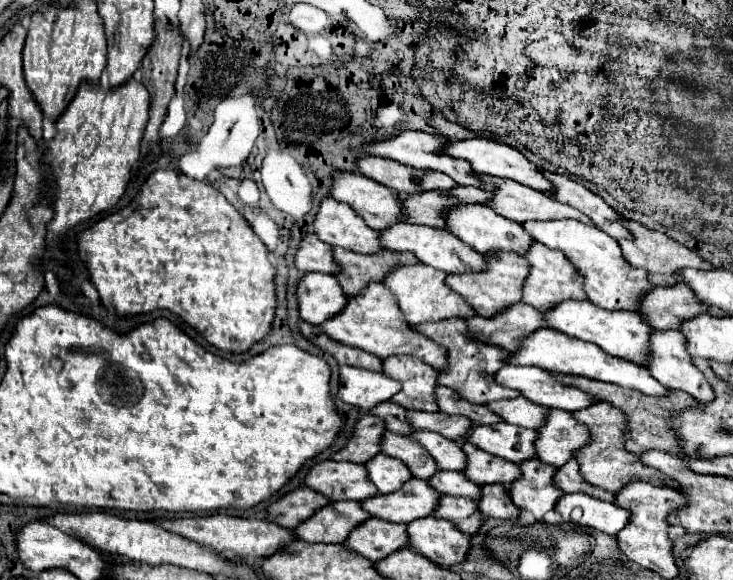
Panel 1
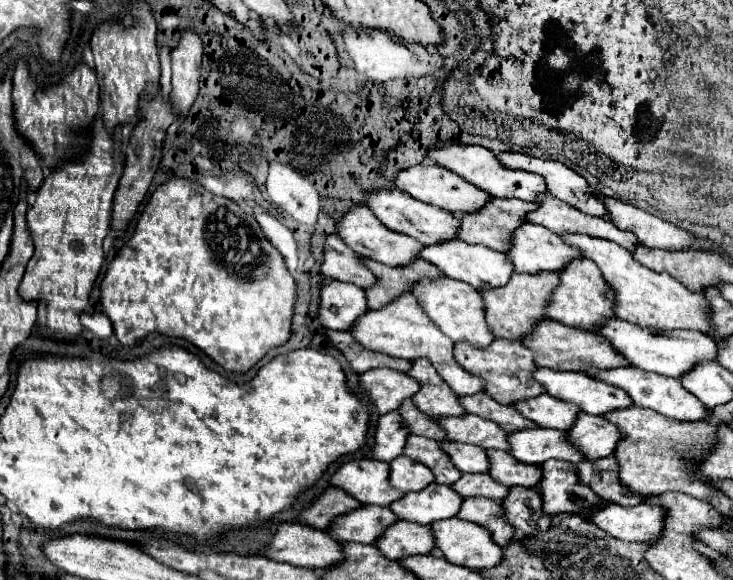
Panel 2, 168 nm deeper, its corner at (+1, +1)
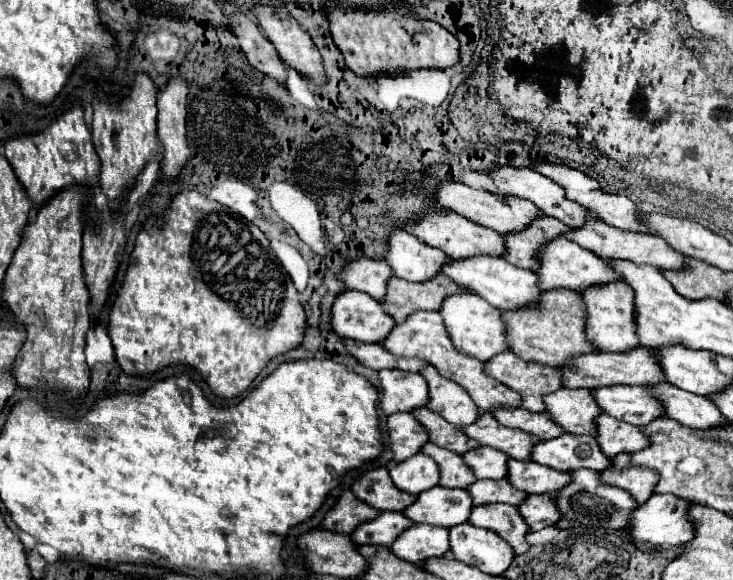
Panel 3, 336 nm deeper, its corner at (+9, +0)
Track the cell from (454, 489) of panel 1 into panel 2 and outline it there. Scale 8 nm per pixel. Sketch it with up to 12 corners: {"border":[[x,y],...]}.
{"border":[[463,474],[453,484],[461,496],[503,500],[509,488],[489,474]]}

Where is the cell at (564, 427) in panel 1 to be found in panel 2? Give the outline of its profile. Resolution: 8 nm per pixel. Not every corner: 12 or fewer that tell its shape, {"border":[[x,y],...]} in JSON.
{"border":[[579,414],[567,430],[589,460],[613,454],[625,436],[603,416]]}

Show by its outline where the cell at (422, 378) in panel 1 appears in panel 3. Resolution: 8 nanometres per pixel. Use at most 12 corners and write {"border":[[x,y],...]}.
{"border":[[433,365],[421,369],[429,381],[427,409],[453,425],[471,425],[477,405]]}

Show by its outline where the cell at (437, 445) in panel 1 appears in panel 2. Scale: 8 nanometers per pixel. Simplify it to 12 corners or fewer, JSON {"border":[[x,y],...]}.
{"border":[[441,442],[461,472],[489,472],[485,448]]}

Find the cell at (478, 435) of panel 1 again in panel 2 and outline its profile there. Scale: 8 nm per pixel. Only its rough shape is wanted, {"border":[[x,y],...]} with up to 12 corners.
{"border":[[527,428],[509,434],[525,464],[549,458],[583,462],[565,430]]}

